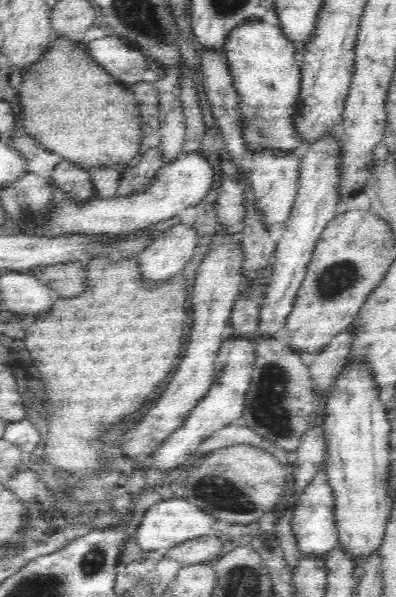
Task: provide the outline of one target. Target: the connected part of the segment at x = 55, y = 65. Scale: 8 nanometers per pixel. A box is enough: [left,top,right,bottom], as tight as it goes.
[18,37,143,204]

